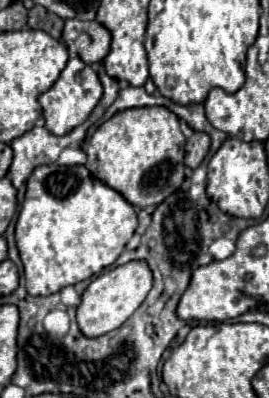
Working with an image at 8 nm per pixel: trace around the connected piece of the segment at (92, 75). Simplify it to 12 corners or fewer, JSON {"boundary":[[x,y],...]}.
{"boundary":[[72,56],[38,102],[46,128],[66,134],[98,100],[96,72]]}

